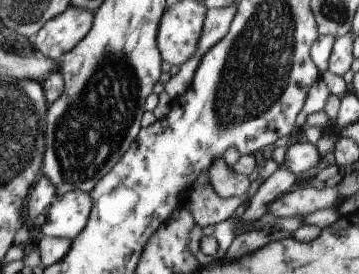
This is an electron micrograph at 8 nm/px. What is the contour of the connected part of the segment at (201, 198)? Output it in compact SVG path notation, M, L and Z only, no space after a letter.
M208 171L197 177L187 196L186 206L201 227L229 219L244 203L244 197L223 198L217 195L209 183Z

